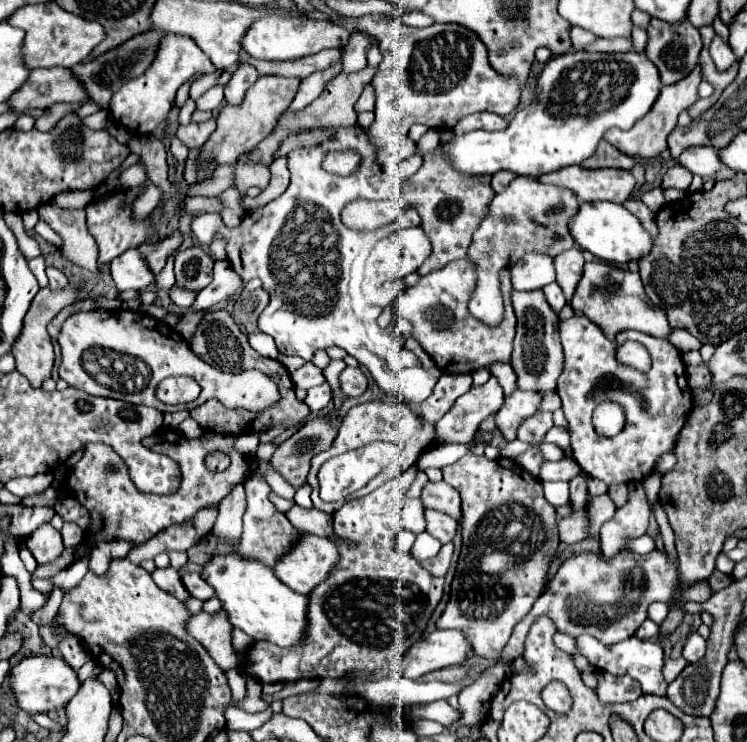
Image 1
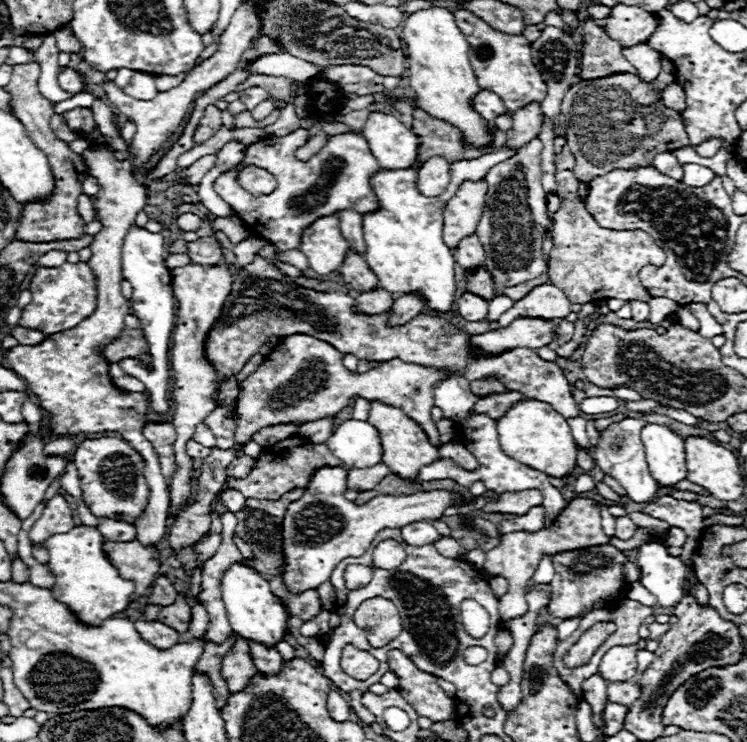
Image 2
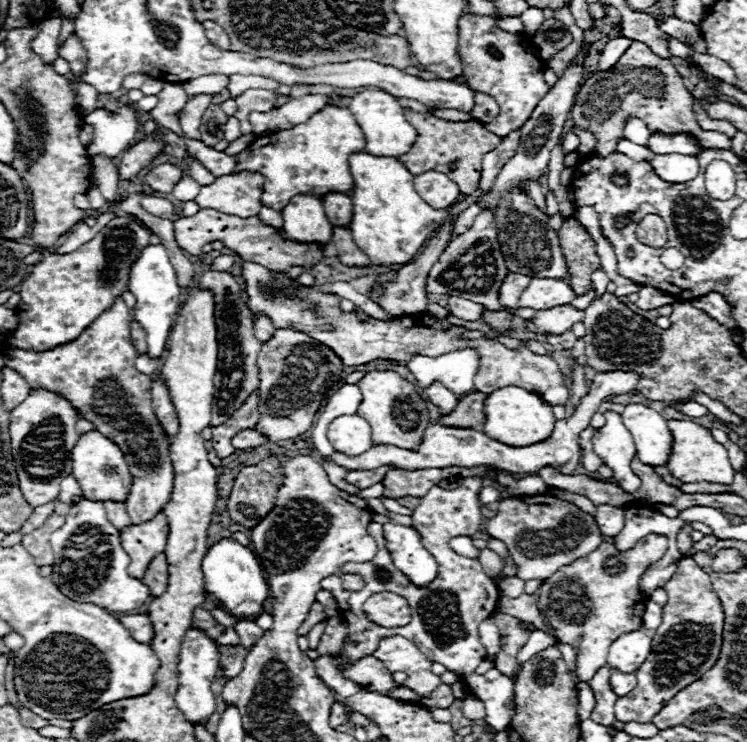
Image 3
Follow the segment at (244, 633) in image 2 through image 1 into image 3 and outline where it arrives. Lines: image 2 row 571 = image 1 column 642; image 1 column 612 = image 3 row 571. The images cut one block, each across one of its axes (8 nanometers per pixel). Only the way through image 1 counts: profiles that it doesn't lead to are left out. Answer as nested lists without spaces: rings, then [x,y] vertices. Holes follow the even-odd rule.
[[[224,538],[206,552],[202,560],[202,572],[204,572],[204,588],[220,610],[226,610],[232,616],[252,622],[262,614],[270,588],[264,578],[264,570],[260,566],[258,556],[250,548],[230,538]]]

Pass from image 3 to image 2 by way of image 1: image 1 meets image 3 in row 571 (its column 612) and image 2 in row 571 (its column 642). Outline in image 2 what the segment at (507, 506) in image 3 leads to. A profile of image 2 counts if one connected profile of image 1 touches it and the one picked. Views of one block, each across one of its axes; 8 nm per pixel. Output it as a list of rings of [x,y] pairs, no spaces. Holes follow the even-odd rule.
[[[576,498],[572,500],[566,510],[560,514],[560,520],[552,528],[542,528],[538,532],[512,532],[504,534],[500,540],[500,546],[486,552],[486,562],[484,570],[490,574],[504,576],[508,581],[508,592],[499,598],[500,620],[510,620],[518,618],[527,612],[528,606],[525,599],[528,580],[536,572],[536,566],[542,558],[542,554],[558,554],[558,552],[568,552],[576,548],[588,548],[588,546],[600,546],[608,544],[610,538],[602,530],[602,518],[600,518],[600,506],[592,498]]]

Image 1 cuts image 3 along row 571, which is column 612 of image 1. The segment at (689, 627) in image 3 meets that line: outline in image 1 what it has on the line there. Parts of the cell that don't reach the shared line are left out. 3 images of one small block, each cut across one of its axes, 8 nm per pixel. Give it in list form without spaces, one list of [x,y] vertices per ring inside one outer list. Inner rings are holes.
[[[596,672],[598,676],[598,698],[602,702],[614,704],[614,702],[632,702],[638,696],[642,696],[640,684],[636,680],[632,680],[630,676],[610,676],[610,674],[602,674]]]

